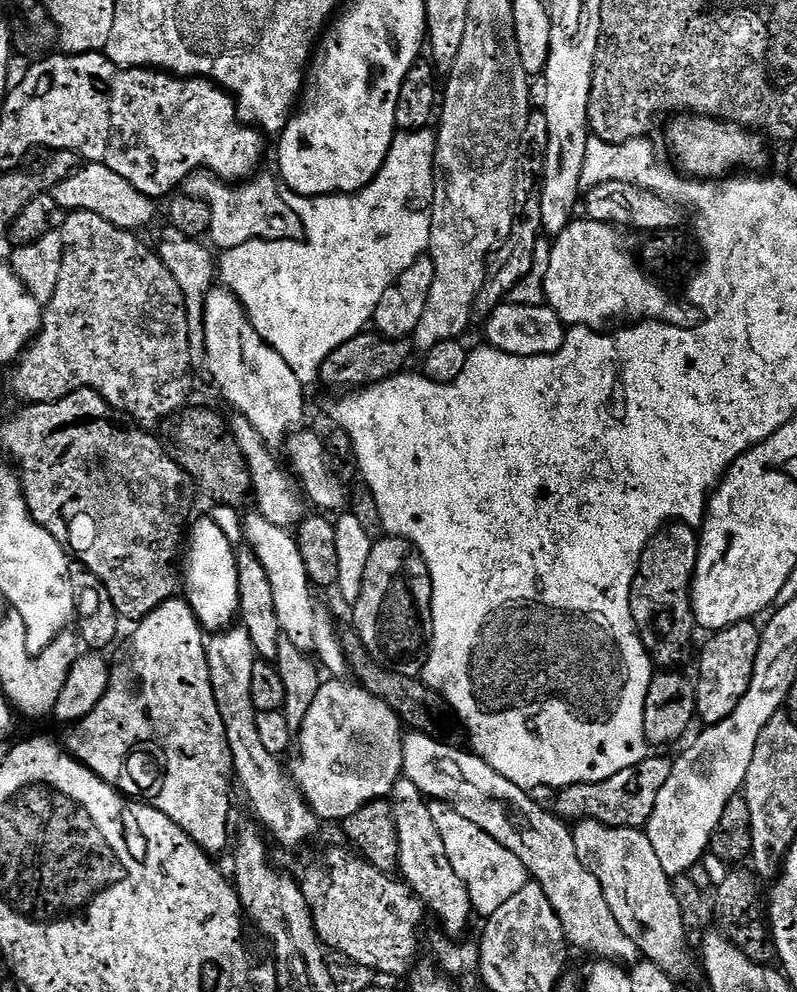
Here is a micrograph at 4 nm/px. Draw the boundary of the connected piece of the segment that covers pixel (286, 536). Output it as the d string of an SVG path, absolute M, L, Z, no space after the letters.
M259 510L244 520L244 536L247 547L262 562L266 576L270 578L270 586L274 589L274 610L278 610L278 626L283 639L289 640L304 653L311 653L314 648L314 612L318 607L314 601L314 589L306 574L306 565L302 563L302 554L298 554L298 542L289 529L274 526L274 522L266 522Z

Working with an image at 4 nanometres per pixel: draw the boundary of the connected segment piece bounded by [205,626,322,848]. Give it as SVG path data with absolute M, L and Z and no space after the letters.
M234 626L219 633L215 633L205 645L207 650L207 664L210 670L211 688L214 690L215 701L218 703L219 713L222 714L223 724L227 730L227 742L230 746L232 764L234 767L234 776L244 787L244 792L248 795L248 800L252 803L252 808L256 811L256 816L261 820L263 831L269 837L273 836L278 843L286 848L296 848L299 844L304 844L316 831L322 827L322 821L319 816L312 813L304 797L297 794L291 787L284 785L284 776L286 780L286 768L280 765L281 761L262 743L259 737L256 708L253 706L251 691L251 675L254 672L254 666L257 662L257 655L253 650L253 643L250 642L249 635L246 634L242 626Z

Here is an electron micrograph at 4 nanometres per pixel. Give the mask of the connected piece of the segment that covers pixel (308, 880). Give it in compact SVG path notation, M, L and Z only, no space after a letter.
M344 848L330 849L324 861L314 865L312 873L302 880L304 897L312 909L312 925L316 928L316 935L320 937L321 945L329 949L337 948L346 959L353 960L360 968L369 968L384 976L400 976L404 971L405 975L410 968L408 959L416 952L420 923L426 917L424 903L403 879L393 878L389 873L376 869L355 851L349 851Z

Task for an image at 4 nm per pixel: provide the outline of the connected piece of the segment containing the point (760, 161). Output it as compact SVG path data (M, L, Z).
M680 114L668 128L668 148L675 167L685 177L698 180L724 178L733 170L760 170L768 160L765 137L739 124L729 124L711 116Z

